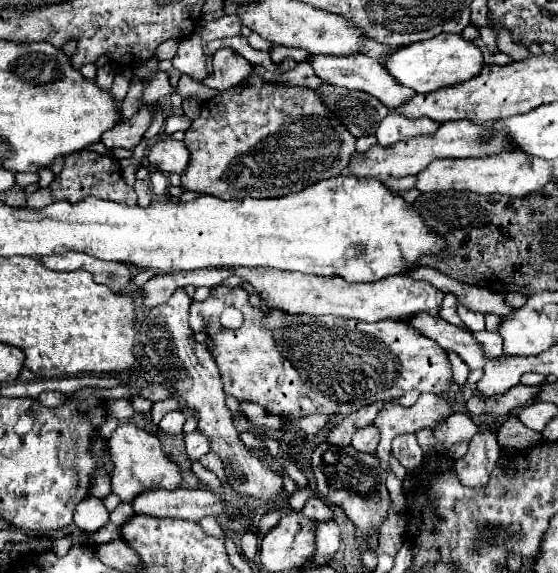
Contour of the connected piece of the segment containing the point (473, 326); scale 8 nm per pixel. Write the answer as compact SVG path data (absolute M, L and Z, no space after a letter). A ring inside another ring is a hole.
M460 300L456 301L457 313L464 324L473 333L486 330L484 315L482 313L475 313L463 306Z

